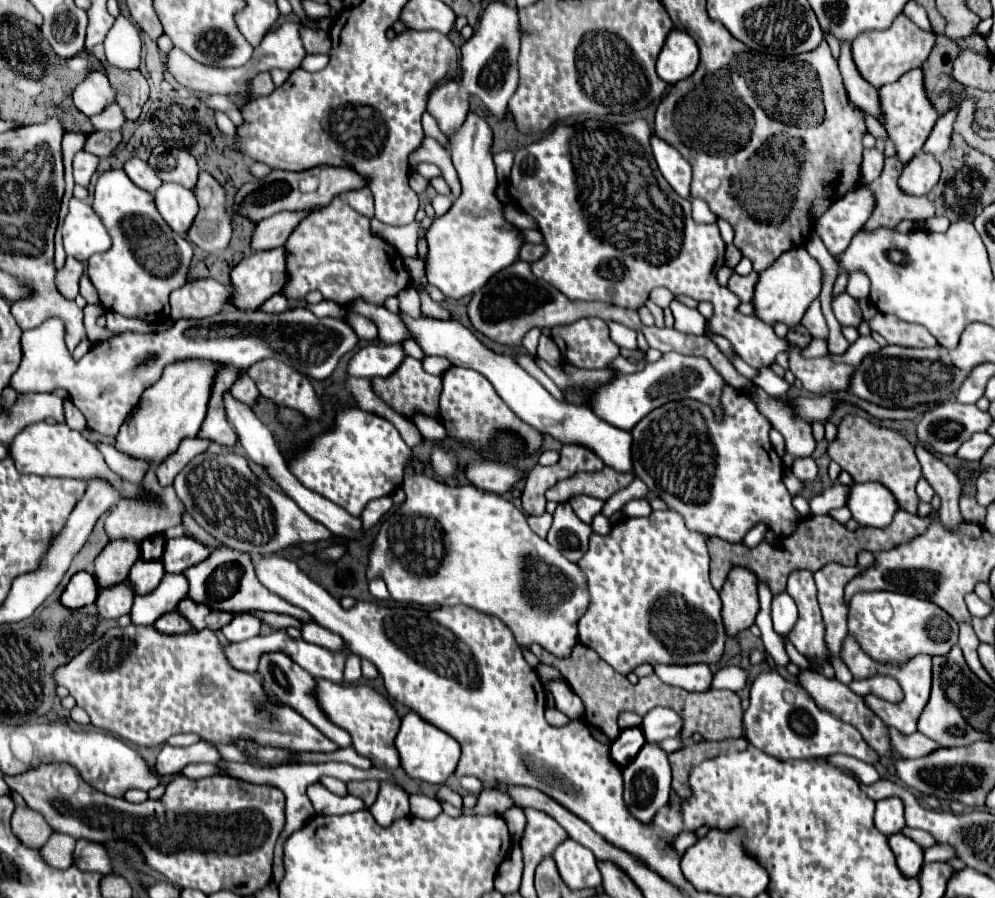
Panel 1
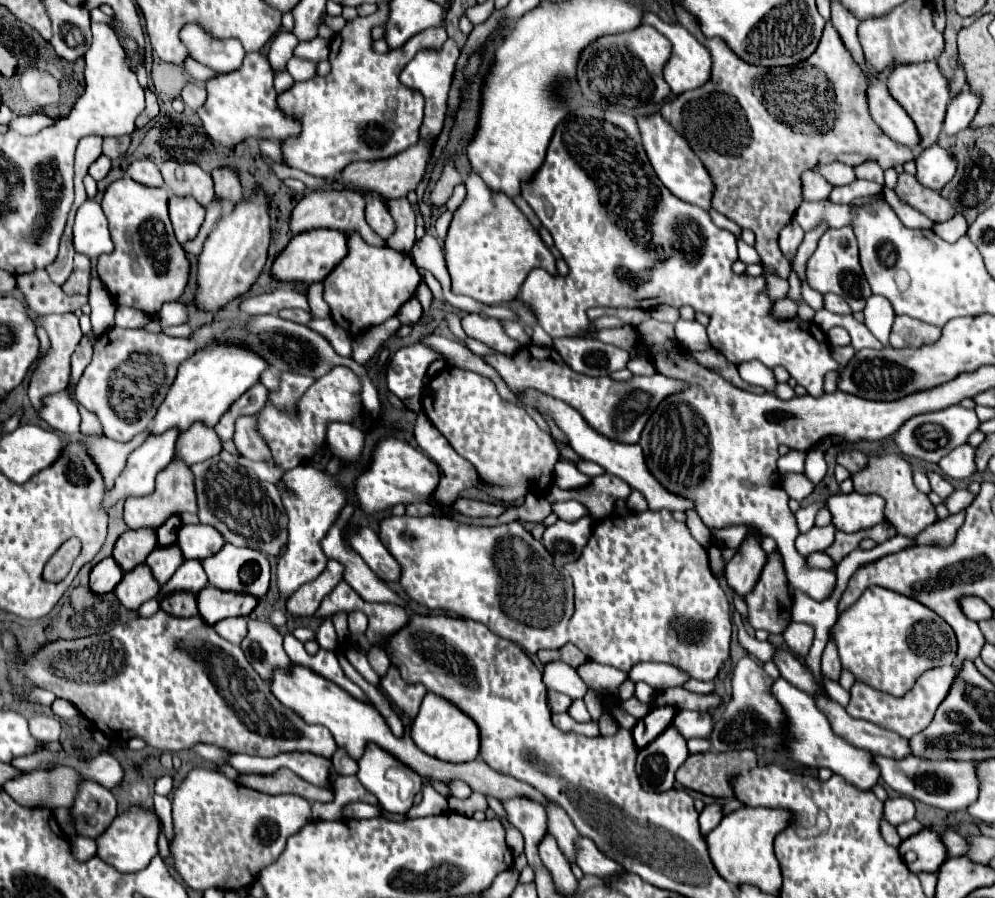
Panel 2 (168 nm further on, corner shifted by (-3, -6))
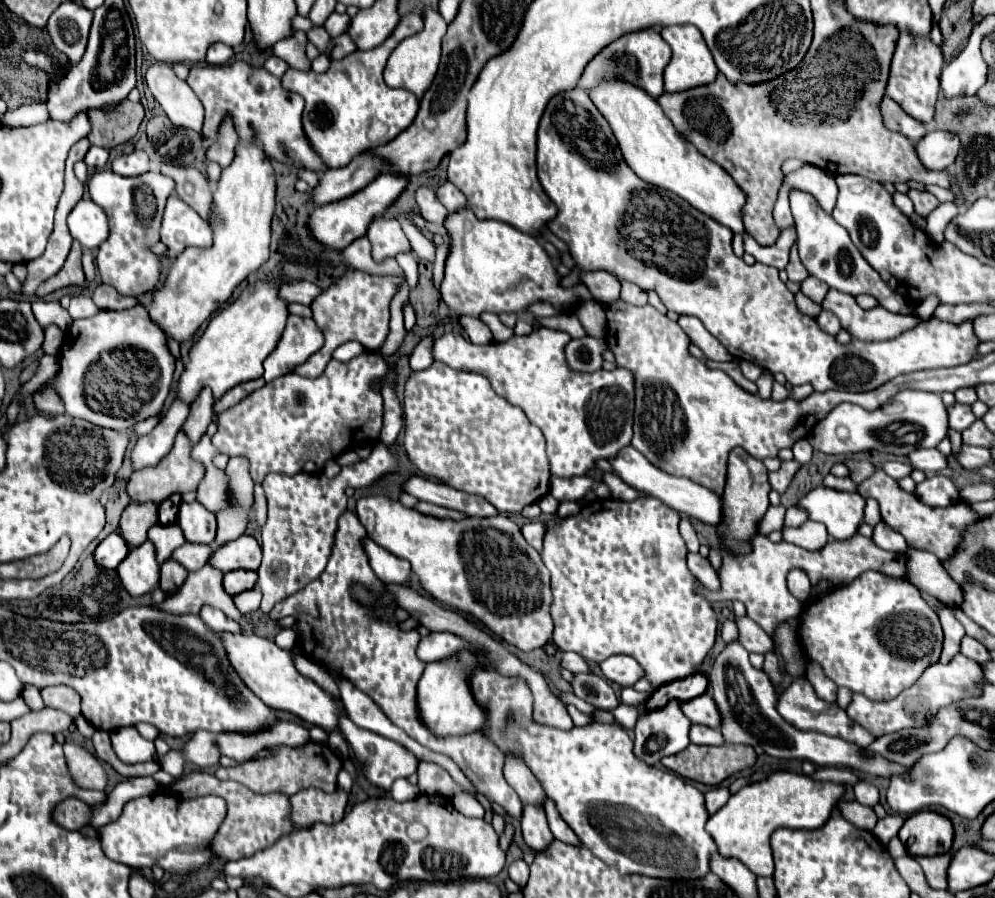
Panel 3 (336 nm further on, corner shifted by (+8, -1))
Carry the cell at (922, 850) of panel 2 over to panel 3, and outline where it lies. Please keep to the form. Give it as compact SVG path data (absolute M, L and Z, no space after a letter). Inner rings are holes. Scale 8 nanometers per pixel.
M917 811L905 821L899 837L903 843L913 839L907 847L913 855L937 855L951 849L955 833L949 817L935 811Z

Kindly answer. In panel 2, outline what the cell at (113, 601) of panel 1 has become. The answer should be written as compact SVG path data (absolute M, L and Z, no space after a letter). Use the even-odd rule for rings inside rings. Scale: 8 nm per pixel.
M140 564L132 572L124 574L120 584L114 588L114 596L126 610L138 610L146 600L152 600L160 590L160 584L152 578L150 568Z

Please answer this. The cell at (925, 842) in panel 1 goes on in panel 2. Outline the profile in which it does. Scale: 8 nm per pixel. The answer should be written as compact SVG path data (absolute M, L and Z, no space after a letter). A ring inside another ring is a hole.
M950 828L940 834L940 840L942 840L942 844L946 846L946 854L948 854L948 856L960 856L960 854L964 854L964 850L966 850L964 838L962 838L960 834L956 834L954 830L950 830Z

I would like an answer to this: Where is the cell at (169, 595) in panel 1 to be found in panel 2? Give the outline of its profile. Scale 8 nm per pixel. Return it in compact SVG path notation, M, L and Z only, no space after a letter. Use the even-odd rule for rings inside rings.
M186 560L174 572L174 576L160 588L156 600L160 602L162 598L166 598L166 594L170 594L170 590L194 590L194 594L198 594L198 590L206 588L206 584L208 584L208 580L206 580L200 560Z

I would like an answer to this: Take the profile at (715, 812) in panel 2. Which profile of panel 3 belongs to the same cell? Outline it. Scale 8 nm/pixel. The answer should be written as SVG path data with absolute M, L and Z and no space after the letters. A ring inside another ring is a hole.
M717 787L717 789L709 791L709 793L705 793L707 811L709 811L709 813L715 813L715 811L719 811L719 809L725 805L725 801L727 801L729 797L731 797L731 793L729 793L729 787Z

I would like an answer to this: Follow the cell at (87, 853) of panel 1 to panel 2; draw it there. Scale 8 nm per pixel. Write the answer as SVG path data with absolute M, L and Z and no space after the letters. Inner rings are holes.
M130 808L128 812L118 816L102 836L96 838L98 844L96 856L104 858L104 862L114 866L118 872L140 872L158 854L156 840L158 840L158 816L142 808Z

